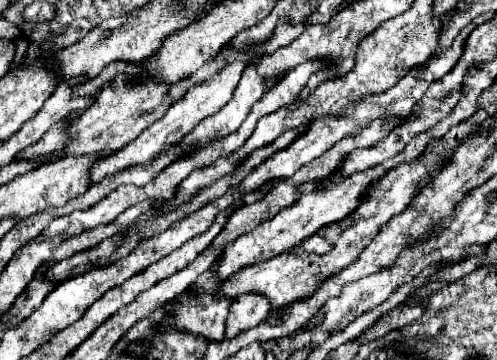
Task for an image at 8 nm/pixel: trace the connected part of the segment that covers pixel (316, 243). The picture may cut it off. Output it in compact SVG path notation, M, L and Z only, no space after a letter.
M311 235L307 241L303 241L303 249L311 251L311 253L325 253L329 251L329 243L325 243L325 239L321 239L319 235Z

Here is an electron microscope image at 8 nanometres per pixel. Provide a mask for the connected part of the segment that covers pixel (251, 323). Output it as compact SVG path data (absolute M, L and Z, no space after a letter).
M259 293L239 295L231 305L225 335L227 337L239 335L239 331L247 331L247 327L255 327L255 323L267 319L267 313L271 313L271 305L265 295Z

